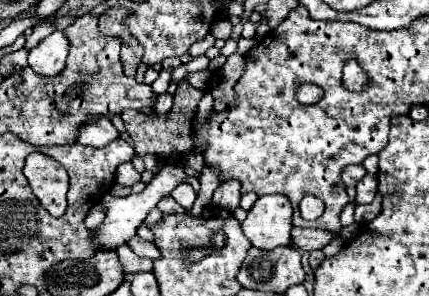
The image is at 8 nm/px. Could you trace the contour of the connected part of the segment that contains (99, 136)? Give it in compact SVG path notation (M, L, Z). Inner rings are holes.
M100 117L96 123L90 123L90 125L86 125L86 127L80 129L78 143L100 148L108 145L110 141L118 139L118 137L120 137L120 133L112 125L112 121L106 119L106 117Z

